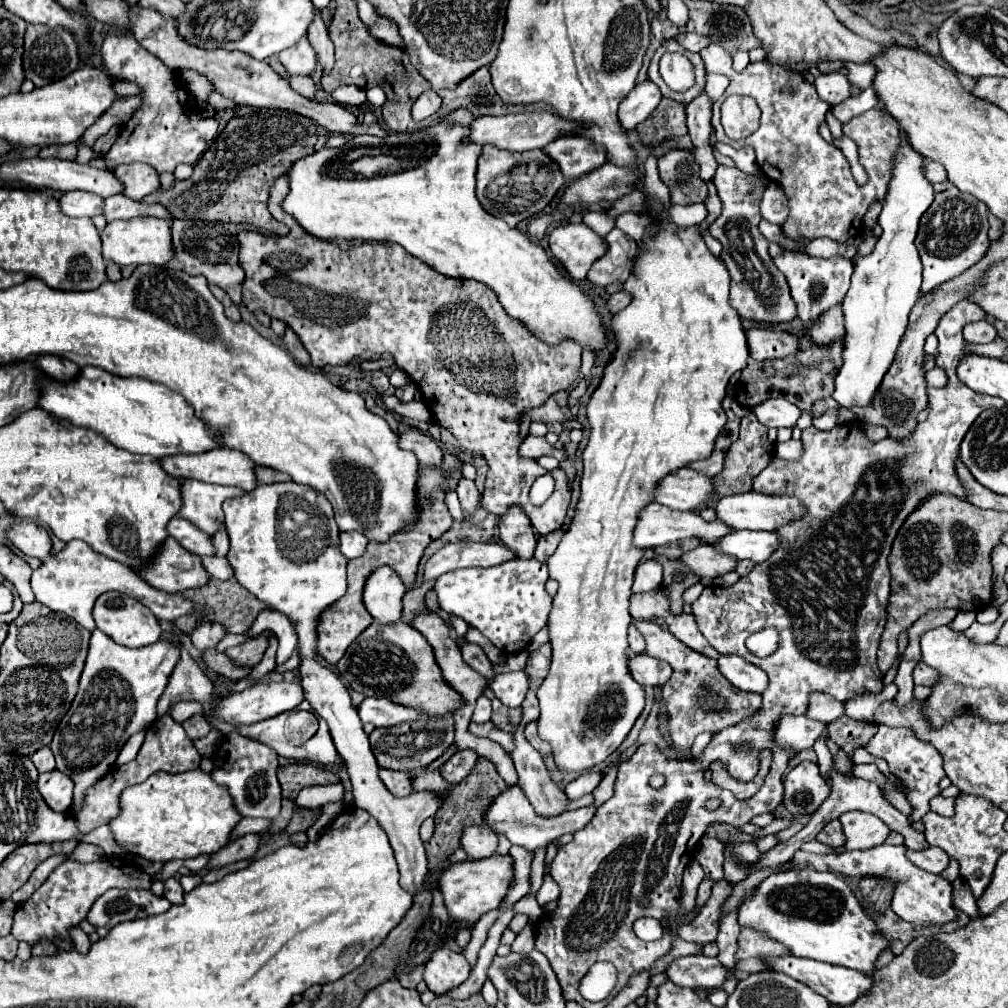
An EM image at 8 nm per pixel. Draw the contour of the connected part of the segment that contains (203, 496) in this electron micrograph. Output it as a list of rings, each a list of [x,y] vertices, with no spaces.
[[[182,480],[180,496],[182,508],[176,516],[190,520],[206,534],[214,534],[222,524],[222,502],[234,496],[242,496],[244,490],[234,486],[218,486],[200,480]]]

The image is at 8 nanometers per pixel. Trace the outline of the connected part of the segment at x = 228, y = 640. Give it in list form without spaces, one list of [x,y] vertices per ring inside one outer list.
[[[226,634],[226,636],[224,636],[224,640],[218,644],[218,648],[216,648],[216,650],[224,652],[226,648],[236,646],[236,644],[244,644],[244,642],[250,642],[250,638],[248,638],[248,636],[238,636],[238,634]]]

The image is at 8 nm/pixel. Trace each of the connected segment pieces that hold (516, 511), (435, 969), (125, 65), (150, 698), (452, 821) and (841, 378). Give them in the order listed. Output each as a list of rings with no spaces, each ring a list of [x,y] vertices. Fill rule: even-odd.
[[[510,508],[510,512],[506,512],[506,516],[500,518],[498,538],[506,548],[514,550],[518,560],[532,558],[536,548],[536,536],[530,528],[528,516],[520,508]]]
[[[440,946],[426,962],[424,980],[434,994],[444,994],[450,988],[462,984],[470,974],[466,958],[448,946]]]
[[[132,32],[108,34],[102,42],[100,54],[104,70],[116,80],[136,82],[140,88],[138,96],[142,100],[142,106],[124,124],[118,140],[102,156],[106,168],[112,172],[118,164],[146,162],[156,170],[156,174],[164,174],[174,172],[178,164],[196,164],[220,134],[218,120],[214,116],[208,118],[196,110],[190,94],[178,82],[178,74],[162,64],[162,60],[158,60],[146,48],[142,48]]]
[[[100,630],[92,632],[90,650],[88,650],[86,666],[84,666],[84,672],[80,678],[78,694],[76,694],[76,698],[68,710],[68,716],[62,718],[62,724],[58,726],[58,732],[54,734],[54,738],[50,742],[50,748],[56,756],[56,768],[60,772],[66,772],[76,784],[70,814],[76,814],[82,808],[86,790],[92,788],[98,780],[102,780],[102,776],[106,776],[110,772],[110,768],[112,768],[120,748],[126,744],[126,740],[132,734],[146,730],[156,720],[156,704],[168,686],[168,680],[170,680],[174,666],[180,660],[178,650],[180,650],[178,642],[170,642],[164,638],[160,638],[154,644],[148,644],[148,646],[128,648],[128,646],[116,644],[110,636],[106,636]]]
[[[486,758],[478,760],[478,768],[474,768],[474,776],[470,776],[470,780],[462,780],[462,784],[454,786],[454,796],[450,796],[450,800],[444,802],[436,812],[436,830],[434,830],[434,836],[426,842],[430,868],[438,868],[438,870],[444,868],[444,862],[448,860],[448,856],[456,848],[460,848],[462,828],[470,824],[482,824],[482,812],[486,810],[486,804],[490,804],[490,800],[498,792],[502,792],[502,788],[506,788],[506,782],[498,776],[494,764]]]
[[[904,138],[896,156],[896,166],[892,170],[890,190],[880,212],[880,226],[884,232],[876,242],[874,252],[870,256],[858,258],[852,274],[852,286],[842,302],[846,322],[842,348],[844,362],[838,370],[838,376],[834,378],[832,398],[844,408],[866,408],[872,404],[884,374],[894,362],[896,348],[900,346],[908,326],[908,314],[920,296],[922,262],[914,246],[914,238],[920,216],[934,200],[934,190],[922,174],[922,164],[924,158],[914,152]]]

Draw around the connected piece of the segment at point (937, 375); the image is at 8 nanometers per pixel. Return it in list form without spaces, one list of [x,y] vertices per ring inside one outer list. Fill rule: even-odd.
[[[932,368],[926,374],[926,382],[928,382],[928,386],[942,386],[942,384],[946,384],[946,372],[942,372],[942,368]]]

